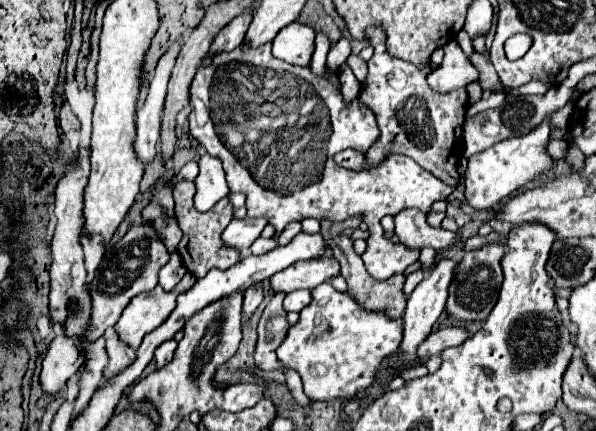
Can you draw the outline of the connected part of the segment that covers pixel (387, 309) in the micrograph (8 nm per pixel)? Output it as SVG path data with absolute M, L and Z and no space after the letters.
M353 216L353 218L349 218L349 220L337 222L337 224L327 224L327 222L323 220L323 222L321 222L321 236L327 240L327 244L331 244L333 256L339 260L339 264L341 264L341 274L343 274L345 280L347 280L347 286L349 286L347 292L355 298L355 302L357 302L363 310L367 310L367 312L385 312L385 316L397 320L397 318L403 316L405 304L407 304L407 296L405 296L405 292L403 292L405 276L403 276L403 274L395 274L395 276L391 276L391 278L387 278L387 280L383 280L383 282L371 280L371 276L367 274L367 270L365 270L365 266L363 266L361 256L357 256L357 254L353 252L353 238L347 236L347 234L343 234L343 230L347 230L347 228L355 230L359 224L361 224L361 218L359 218L359 216Z

